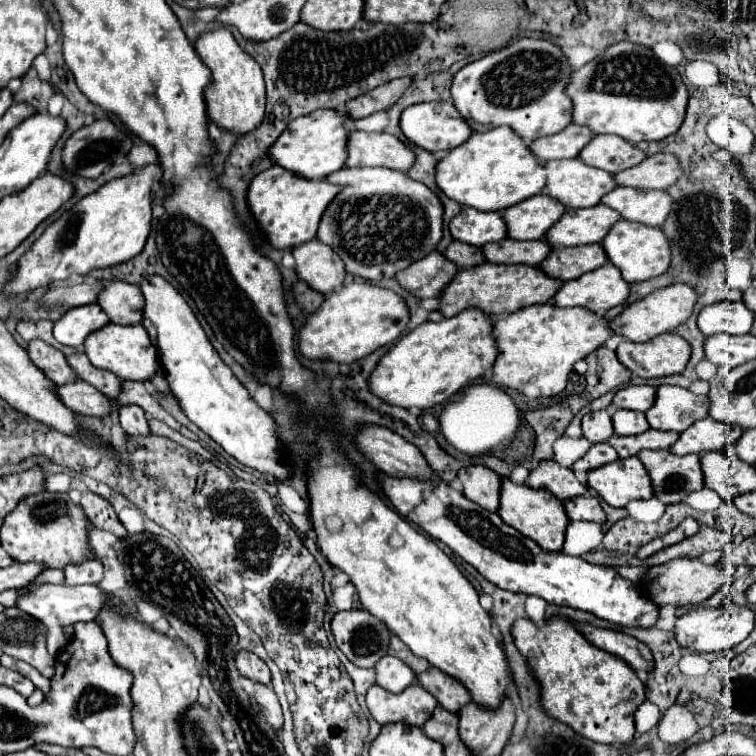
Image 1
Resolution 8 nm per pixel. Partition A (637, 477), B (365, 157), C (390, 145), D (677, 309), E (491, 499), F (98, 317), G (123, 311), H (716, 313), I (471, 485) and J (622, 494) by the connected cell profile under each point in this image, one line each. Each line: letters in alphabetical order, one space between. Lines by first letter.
A J
B C
D
E I
F
G
H

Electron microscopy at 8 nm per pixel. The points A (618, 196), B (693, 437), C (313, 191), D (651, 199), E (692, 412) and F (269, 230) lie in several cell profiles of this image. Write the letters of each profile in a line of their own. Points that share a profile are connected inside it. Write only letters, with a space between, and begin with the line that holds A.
A D
B
C F
E

